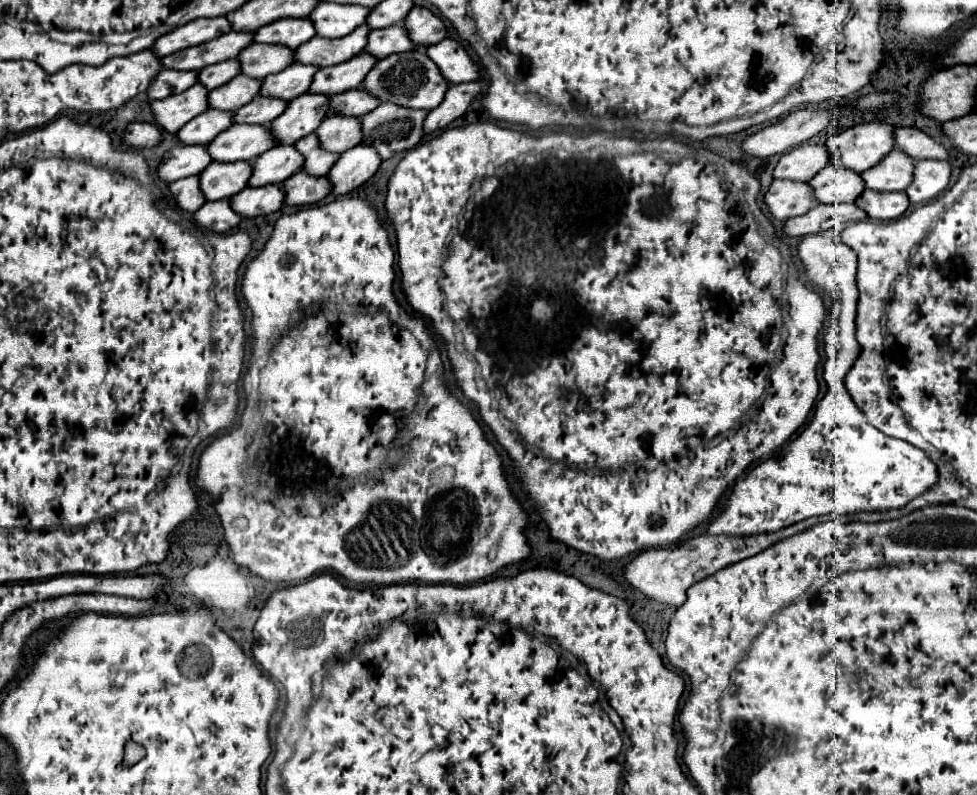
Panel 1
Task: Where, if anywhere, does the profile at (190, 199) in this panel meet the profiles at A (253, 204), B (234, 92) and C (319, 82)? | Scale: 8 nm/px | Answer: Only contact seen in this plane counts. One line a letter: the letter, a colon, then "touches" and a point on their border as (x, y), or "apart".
A: apart
B: apart
C: apart

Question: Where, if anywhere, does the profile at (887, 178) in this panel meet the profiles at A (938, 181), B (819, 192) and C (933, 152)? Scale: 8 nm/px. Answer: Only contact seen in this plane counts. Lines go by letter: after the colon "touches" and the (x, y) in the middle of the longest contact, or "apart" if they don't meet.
A: touches (912, 176)
B: touches (862, 180)
C: touches (905, 153)

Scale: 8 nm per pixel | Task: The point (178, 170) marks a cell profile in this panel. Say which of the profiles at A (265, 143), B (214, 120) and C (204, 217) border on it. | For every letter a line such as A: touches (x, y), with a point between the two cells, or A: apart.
A: touches (209, 154)
B: touches (194, 144)
C: apart

